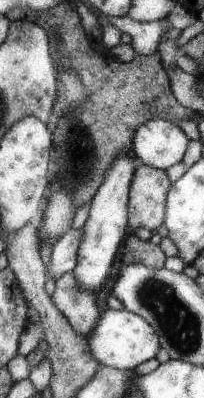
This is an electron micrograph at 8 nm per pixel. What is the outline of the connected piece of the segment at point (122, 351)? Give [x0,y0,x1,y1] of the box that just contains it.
[86,310,162,370]

